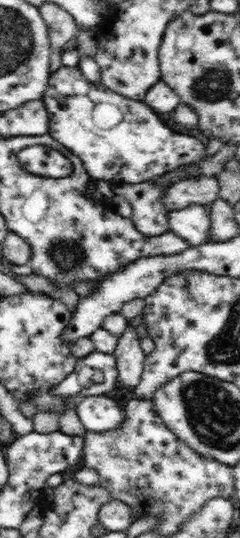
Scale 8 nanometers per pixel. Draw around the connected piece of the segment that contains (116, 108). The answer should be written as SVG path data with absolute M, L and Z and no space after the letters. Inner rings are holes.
M62 66L55 73L50 73L47 89L41 100L48 113L48 133L81 159L86 173L93 180L123 184L141 183L153 180L179 166L196 164L206 157L206 147L197 137L175 133L144 100L123 96L103 83L93 84L78 67Z

